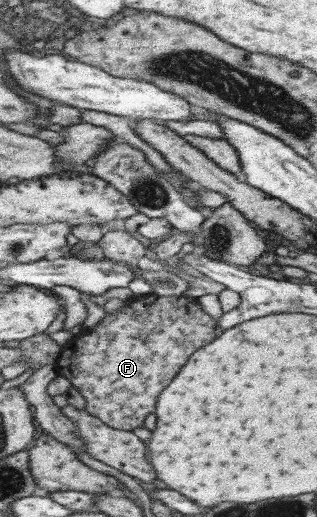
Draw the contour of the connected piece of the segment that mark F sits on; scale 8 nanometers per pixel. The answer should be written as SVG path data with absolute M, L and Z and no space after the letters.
M155 292L135 295L125 301L115 314L105 315L99 326L73 336L64 346L55 366L58 376L64 376L85 397L85 408L89 413L118 430L133 431L145 423L149 413L155 411L161 391L171 385L189 357L201 347L211 344L219 334L217 319L205 312L197 298L183 295L160 296Z

